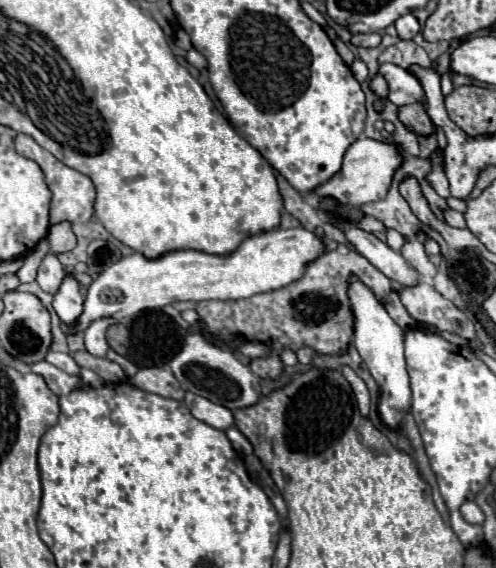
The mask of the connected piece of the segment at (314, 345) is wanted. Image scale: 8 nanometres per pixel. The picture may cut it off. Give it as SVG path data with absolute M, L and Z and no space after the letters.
M338 244L336 250L316 258L312 264L308 264L304 274L306 276L284 288L256 294L246 300L198 302L196 312L200 316L202 330L220 342L228 342L234 336L244 336L250 342L264 342L268 356L250 358L250 370L254 370L258 378L268 380L278 380L284 372L284 362L280 358L284 348L296 352L308 346L316 354L346 354L354 338L354 314L348 298L350 276L356 276L364 286L368 286L380 302L392 288L390 280L362 254L350 250L346 244Z

